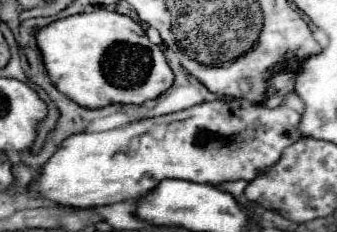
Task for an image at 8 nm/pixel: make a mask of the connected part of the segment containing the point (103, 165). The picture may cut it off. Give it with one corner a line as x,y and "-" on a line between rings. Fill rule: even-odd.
241,99
241,101
209,101
209,103
201,103
195,107
189,107
185,111
177,111
171,115
161,115
161,117
153,117
153,119
141,119
141,121
133,121
127,127
121,129
113,129
113,131
101,131
101,133
77,133
71,135
69,139
65,139
61,143
61,147
55,151
55,155
43,165
43,171
37,175
37,179
33,181
33,189
39,191
41,197
51,199
57,205
63,207
103,207
103,205
113,205
113,203
121,203
121,201
129,201
129,199
141,199
147,193
151,193
151,189
155,189
155,185
159,185
159,181
163,179
185,179
185,181
195,181
195,183
211,183
211,185
221,185
221,183
233,183
233,181
253,181
255,177
259,177
259,173
267,173
267,169
271,169
271,165
275,165
279,161
279,157
283,155
283,149
289,147
291,143
299,141
303,137
303,133
299,133
299,117
301,113
293,107
289,107
287,103
281,103
275,109
263,109
261,105
251,105
249,101

